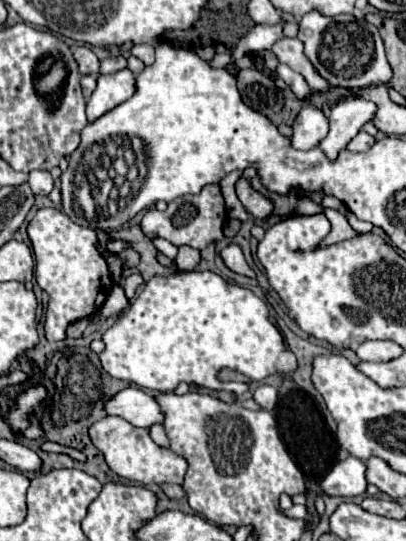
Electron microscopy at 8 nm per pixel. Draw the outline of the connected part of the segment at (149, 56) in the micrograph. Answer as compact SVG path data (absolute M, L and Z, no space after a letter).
M133 45L131 55L139 57L145 65L151 65L153 59L155 59L155 51L153 51L153 47L149 47L149 45Z

